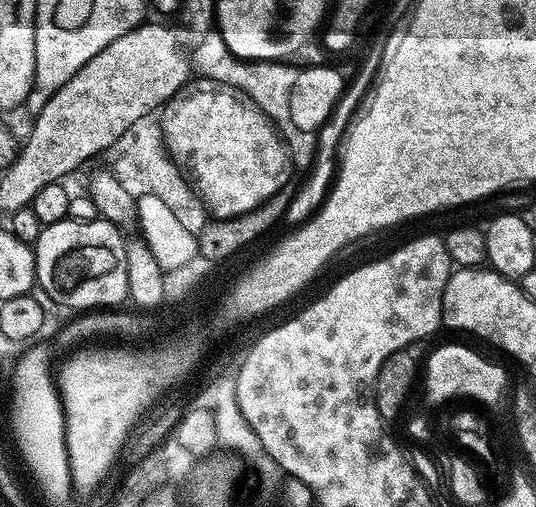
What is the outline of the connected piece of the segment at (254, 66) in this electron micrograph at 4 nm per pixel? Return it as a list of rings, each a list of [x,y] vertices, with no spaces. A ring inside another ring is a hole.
[[[207,30],[199,40],[199,53],[194,53],[193,64],[199,68],[208,80],[225,82],[234,88],[241,88],[255,100],[255,105],[271,119],[271,123],[279,130],[290,153],[295,156],[295,162],[304,170],[310,169],[316,153],[316,133],[299,132],[293,126],[293,117],[289,111],[289,94],[293,94],[293,82],[297,82],[300,69],[291,62],[276,62],[274,60],[240,60],[225,46],[223,36],[217,30]]]

